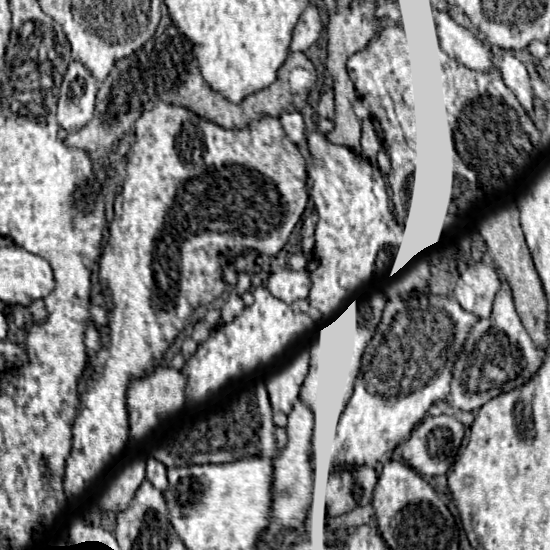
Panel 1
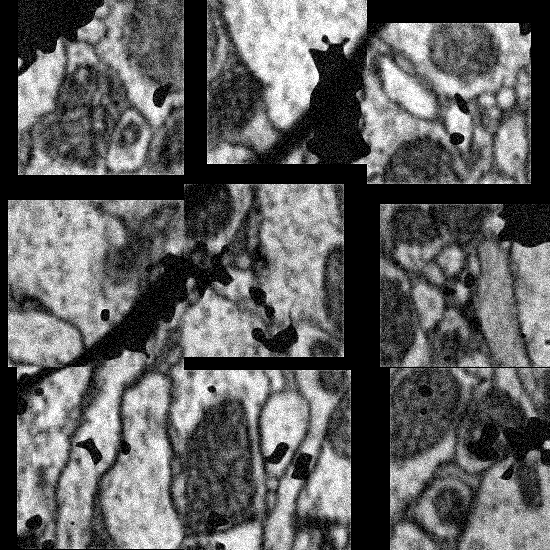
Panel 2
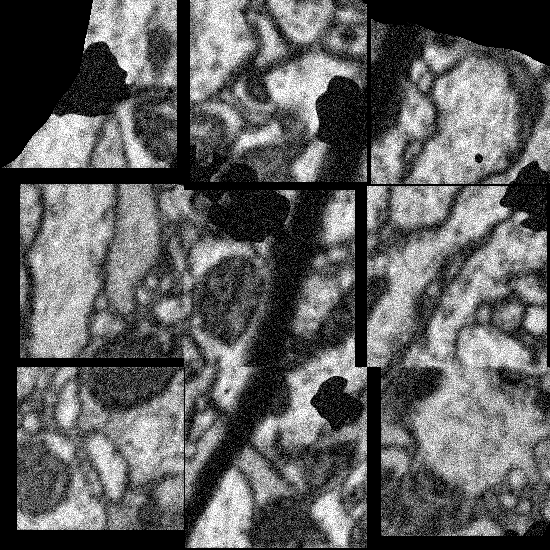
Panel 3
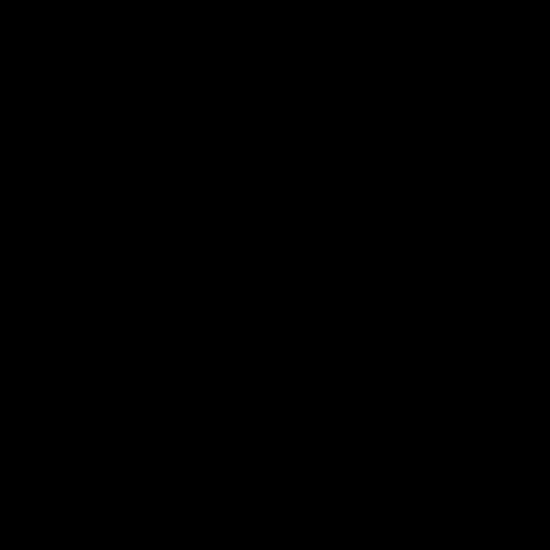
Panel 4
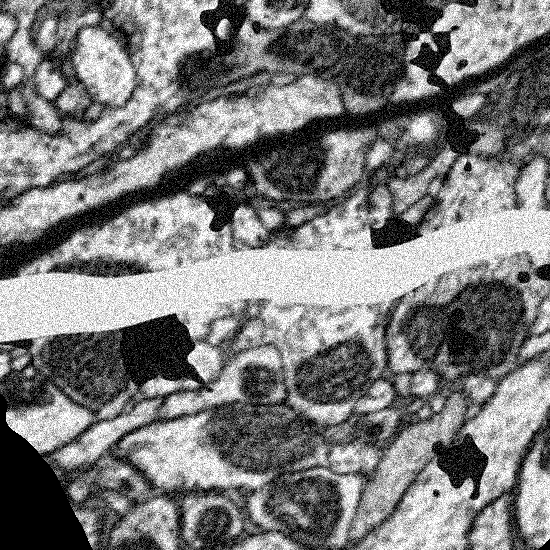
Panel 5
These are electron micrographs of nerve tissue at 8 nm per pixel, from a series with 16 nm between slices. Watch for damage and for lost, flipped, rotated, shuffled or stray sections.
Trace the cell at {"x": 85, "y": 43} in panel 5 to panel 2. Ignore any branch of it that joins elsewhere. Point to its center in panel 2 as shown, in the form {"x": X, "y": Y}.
{"x": 45, "y": 342}

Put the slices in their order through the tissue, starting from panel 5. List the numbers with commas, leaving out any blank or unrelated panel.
5, 3, 1, 2

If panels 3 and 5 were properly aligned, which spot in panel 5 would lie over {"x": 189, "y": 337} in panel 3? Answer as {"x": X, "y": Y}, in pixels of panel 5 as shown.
{"x": 389, "y": 359}

